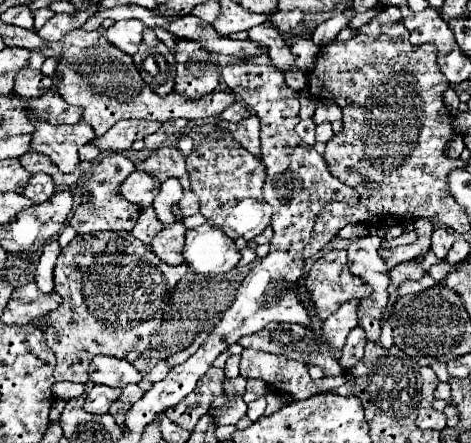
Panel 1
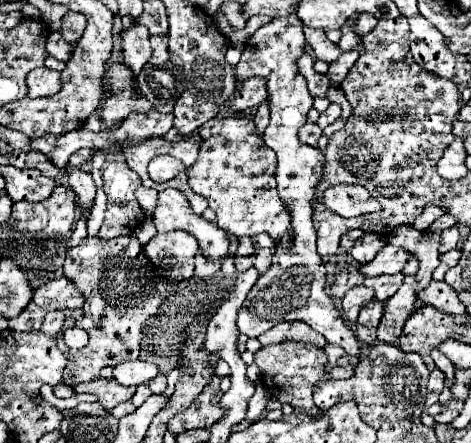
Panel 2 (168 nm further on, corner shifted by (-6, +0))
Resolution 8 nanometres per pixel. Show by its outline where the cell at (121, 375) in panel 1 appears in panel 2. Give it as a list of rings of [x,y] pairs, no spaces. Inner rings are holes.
[[[120,362],[112,368],[114,380],[120,382],[122,386],[140,386],[146,384],[148,380],[152,380],[158,374],[158,368],[150,362]]]

